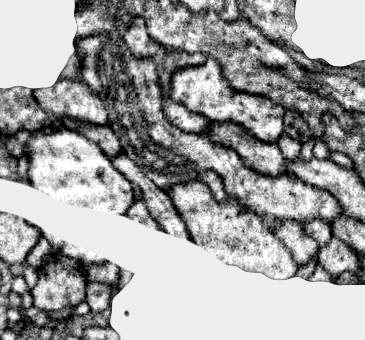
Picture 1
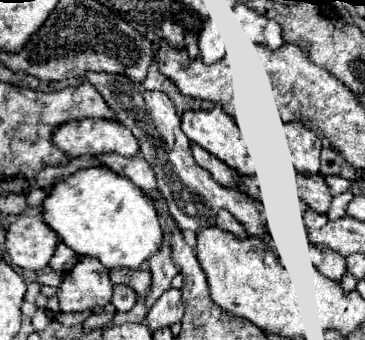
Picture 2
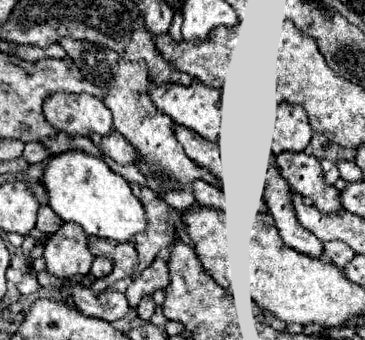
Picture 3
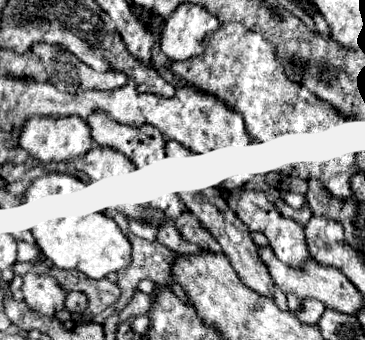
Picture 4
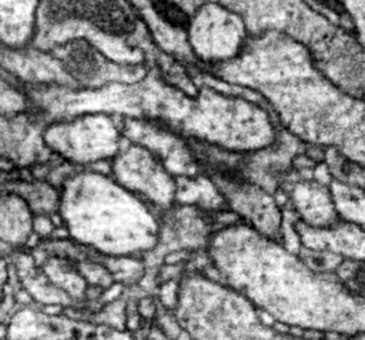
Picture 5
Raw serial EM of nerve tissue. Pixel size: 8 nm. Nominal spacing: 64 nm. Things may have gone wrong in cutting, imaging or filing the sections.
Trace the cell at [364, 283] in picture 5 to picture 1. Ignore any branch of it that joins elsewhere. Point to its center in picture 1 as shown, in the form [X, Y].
[335, 258]

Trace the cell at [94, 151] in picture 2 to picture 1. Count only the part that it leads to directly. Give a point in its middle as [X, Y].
[62, 100]

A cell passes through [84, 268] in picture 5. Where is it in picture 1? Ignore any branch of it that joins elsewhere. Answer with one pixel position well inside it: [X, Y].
[98, 295]

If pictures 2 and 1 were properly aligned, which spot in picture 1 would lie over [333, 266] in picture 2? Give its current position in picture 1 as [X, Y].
[295, 236]

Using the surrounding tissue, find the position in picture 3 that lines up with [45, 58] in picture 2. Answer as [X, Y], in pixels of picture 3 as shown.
[22, 24]

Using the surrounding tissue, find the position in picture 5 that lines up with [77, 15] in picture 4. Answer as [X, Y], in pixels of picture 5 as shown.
[99, 13]

